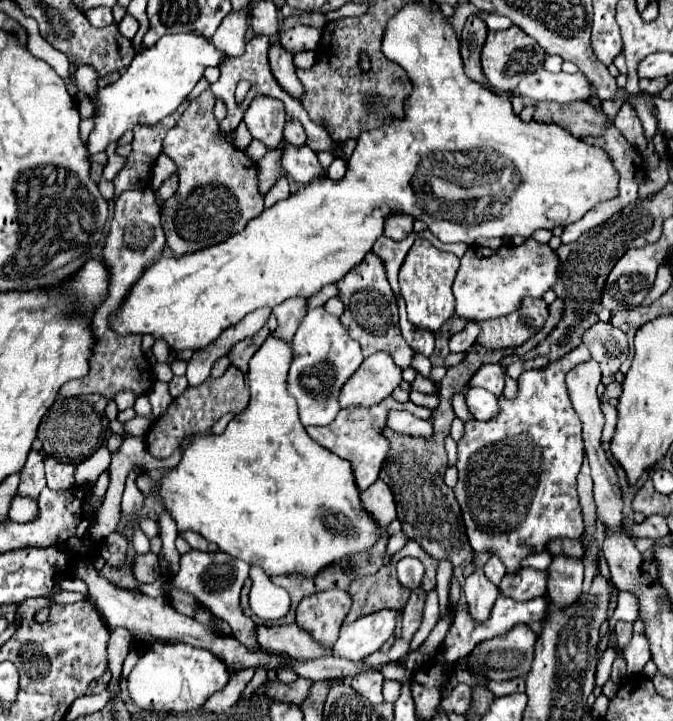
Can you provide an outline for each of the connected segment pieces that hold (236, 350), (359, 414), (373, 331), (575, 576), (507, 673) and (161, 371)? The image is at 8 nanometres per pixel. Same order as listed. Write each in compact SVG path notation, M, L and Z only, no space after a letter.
M263 327L261 331L257 331L253 337L247 337L243 341L239 341L231 351L229 351L229 359L235 367L239 367L243 373L249 369L249 359L257 353L257 349L265 343L265 339L269 337L269 329Z
M387 397L385 401L375 403L371 407L361 407L361 405L359 407L355 407L355 405L345 407L339 411L339 415L333 423L329 423L325 427L307 427L307 433L313 441L323 445L325 449L333 451L335 455L339 455L343 459L349 459L353 463L359 489L367 489L369 485L373 485L377 481L377 477L383 469L383 463L391 451L391 443L383 435L383 431L387 429L387 417L389 417L389 411L393 411L393 409L405 409L405 411L413 413L415 417L431 417L433 415L433 409L415 405L413 401L397 403L393 397Z
M369 251L363 259L363 265L351 269L345 275L345 279L341 279L337 283L337 289L339 289L339 299L345 305L345 311L339 317L341 325L361 345L363 355L369 357L379 351L389 351L393 361L397 361L397 365L407 369L411 363L411 357L413 357L413 349L409 349L407 341L401 337L397 299L395 299L395 293L387 281L385 263L381 261L381 257L373 251Z
M555 555L547 571L549 571L547 595L553 601L553 605L559 609L573 607L581 595L581 583L583 583L581 559Z
M515 625L505 637L489 639L469 655L469 667L483 671L493 681L525 677L531 671L537 635L527 625Z
M155 363L153 371L155 371L157 379L163 381L163 383L169 383L173 379L173 371L171 371L171 365L169 363Z

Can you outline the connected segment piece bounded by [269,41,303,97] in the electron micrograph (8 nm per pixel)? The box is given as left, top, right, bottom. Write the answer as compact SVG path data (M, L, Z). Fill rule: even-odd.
M275 41L269 49L269 63L273 69L273 75L281 83L281 87L287 93L293 93L293 97L301 97L303 85L295 75L295 65L293 65L293 55L279 43Z

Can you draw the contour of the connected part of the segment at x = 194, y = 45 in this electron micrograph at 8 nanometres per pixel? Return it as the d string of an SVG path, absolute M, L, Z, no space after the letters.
M193 33L165 35L151 49L137 53L123 77L107 87L99 87L95 97L91 99L91 103L95 105L95 127L87 143L89 153L105 151L109 143L119 141L125 131L135 129L137 125L151 127L163 117L171 115L191 93L195 83L203 77L203 69L209 65L215 67L221 61L223 55L213 49L213 43Z

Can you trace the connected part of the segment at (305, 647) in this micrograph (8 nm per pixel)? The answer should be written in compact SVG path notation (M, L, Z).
M279 625L279 627L257 627L257 639L263 649L271 649L275 653L285 651L293 659L319 659L319 657L333 657L333 647L317 645L317 641L307 633L301 631L297 625Z

